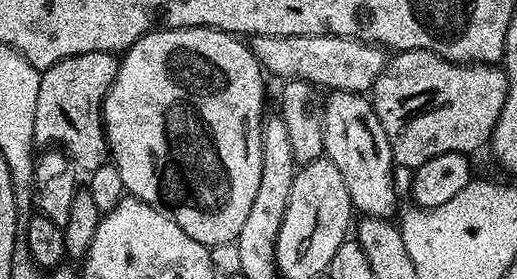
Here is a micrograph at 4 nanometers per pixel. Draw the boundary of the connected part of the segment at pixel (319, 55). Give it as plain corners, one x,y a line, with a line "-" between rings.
260,35
249,38
248,44
254,51
254,57
262,64
267,74
282,77
287,81
308,81
315,87
326,91
339,93
369,94
374,88
374,81
388,60
388,53
383,46
375,45
369,41
357,41
354,37
337,37
336,35

